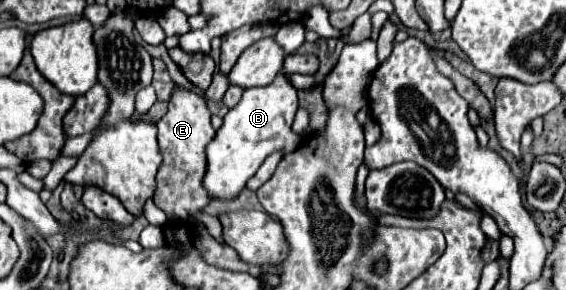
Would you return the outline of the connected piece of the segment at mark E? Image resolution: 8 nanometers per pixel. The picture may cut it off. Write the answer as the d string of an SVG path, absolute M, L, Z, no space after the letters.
M175 88L167 114L155 124L159 148L163 154L163 166L157 174L155 204L167 214L169 220L185 222L191 212L203 210L211 200L211 196L203 188L203 176L207 170L205 148L215 138L215 130L211 126L209 116L211 114L203 96L197 96L191 90Z

